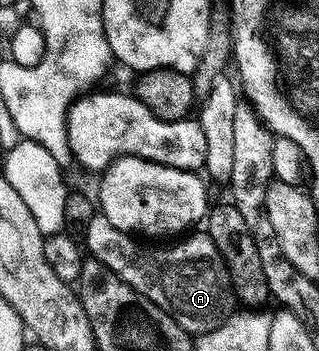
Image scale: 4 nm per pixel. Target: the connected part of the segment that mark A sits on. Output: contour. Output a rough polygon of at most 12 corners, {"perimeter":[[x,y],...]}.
{"perimeter":[[94,214],[83,240],[184,332],[223,326],[239,301],[204,231],[166,248]]}

